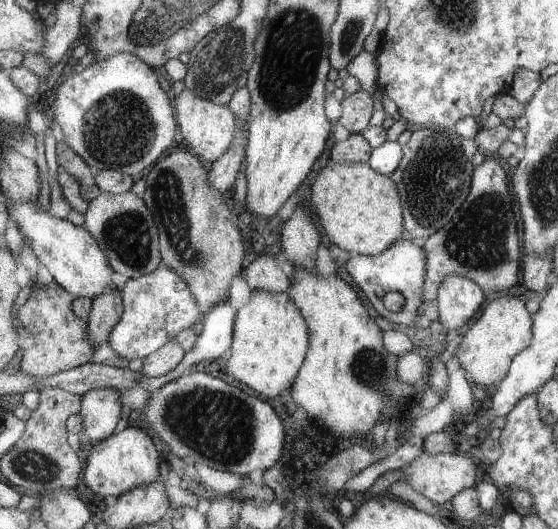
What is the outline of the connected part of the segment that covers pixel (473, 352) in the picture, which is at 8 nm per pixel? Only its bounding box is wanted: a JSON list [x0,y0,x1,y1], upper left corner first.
[456,296,534,391]

